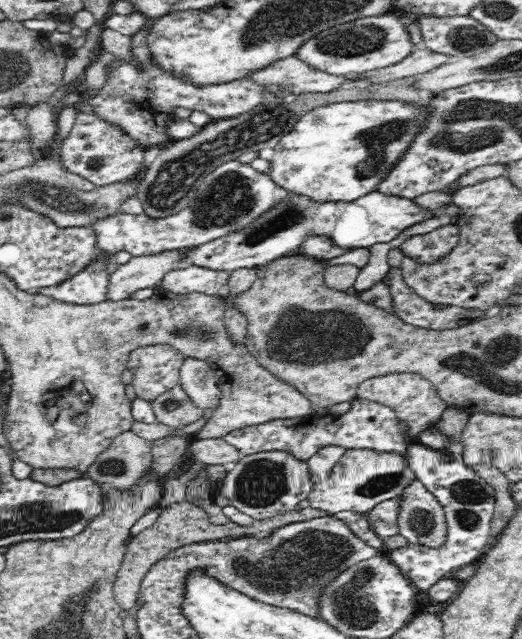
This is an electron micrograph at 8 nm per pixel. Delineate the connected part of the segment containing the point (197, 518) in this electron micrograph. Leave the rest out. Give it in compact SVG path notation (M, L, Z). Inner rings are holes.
M189 499L161 508L161 514L156 522L136 536L131 537L126 546L123 563L114 584L114 596L121 606L121 610L128 611L130 608L136 608L136 601L140 596L140 584L142 584L144 576L154 564L162 560L170 551L185 544L214 541L224 538L224 536L231 537L238 532L242 532L242 528L234 521L227 520L225 524L221 525L210 522L205 508L194 505Z

